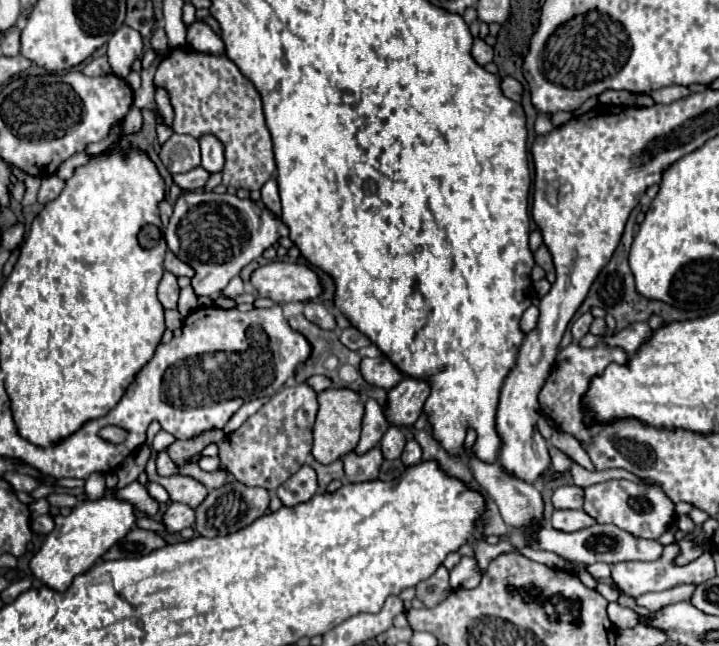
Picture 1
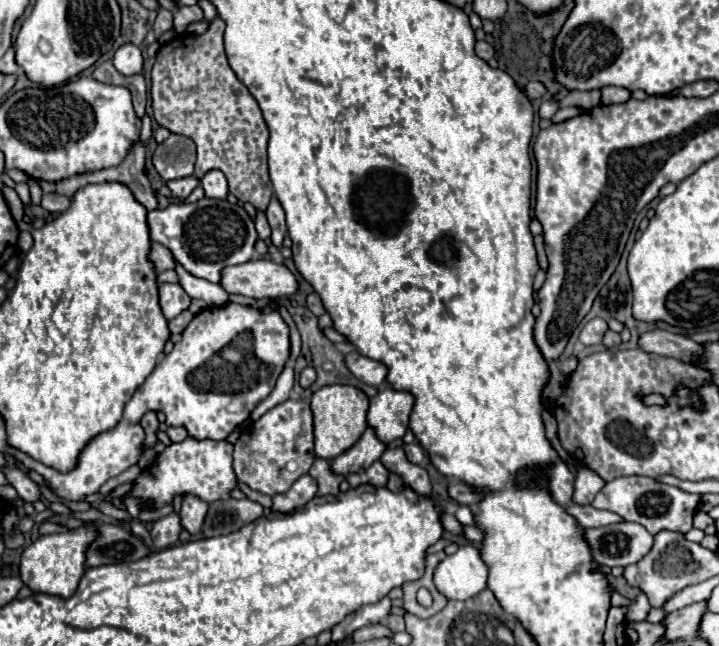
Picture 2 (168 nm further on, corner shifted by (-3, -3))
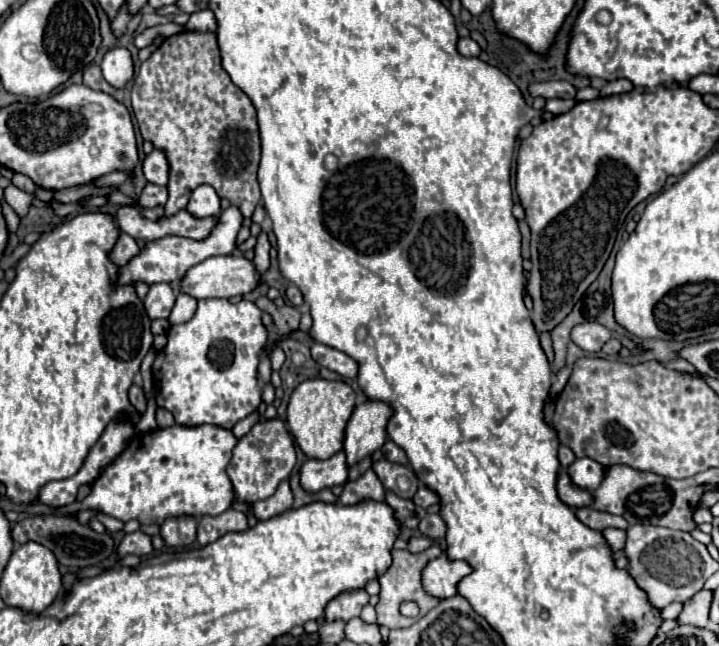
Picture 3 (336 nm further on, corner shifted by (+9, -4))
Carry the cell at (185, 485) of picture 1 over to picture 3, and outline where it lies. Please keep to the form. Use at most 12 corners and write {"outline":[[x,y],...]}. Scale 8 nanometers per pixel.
{"outline":[[190,515],[166,519],[166,545],[190,547],[196,541],[196,519]]}

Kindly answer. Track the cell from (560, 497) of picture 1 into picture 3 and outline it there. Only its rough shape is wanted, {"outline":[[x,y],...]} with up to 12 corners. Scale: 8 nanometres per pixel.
{"outline":[[576,459],[568,467],[576,487],[594,491],[606,469],[594,459]]}

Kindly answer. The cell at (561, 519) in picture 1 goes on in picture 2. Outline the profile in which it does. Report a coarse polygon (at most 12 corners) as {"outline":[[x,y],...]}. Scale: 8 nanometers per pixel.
{"outline":[[590,504],[563,506],[584,528],[622,522],[608,510]]}

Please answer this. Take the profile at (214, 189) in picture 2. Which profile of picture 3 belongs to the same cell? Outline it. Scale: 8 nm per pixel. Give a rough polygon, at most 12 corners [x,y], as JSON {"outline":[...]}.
{"outline":[[212,187],[192,191],[188,211],[194,217],[218,215],[220,197]]}

